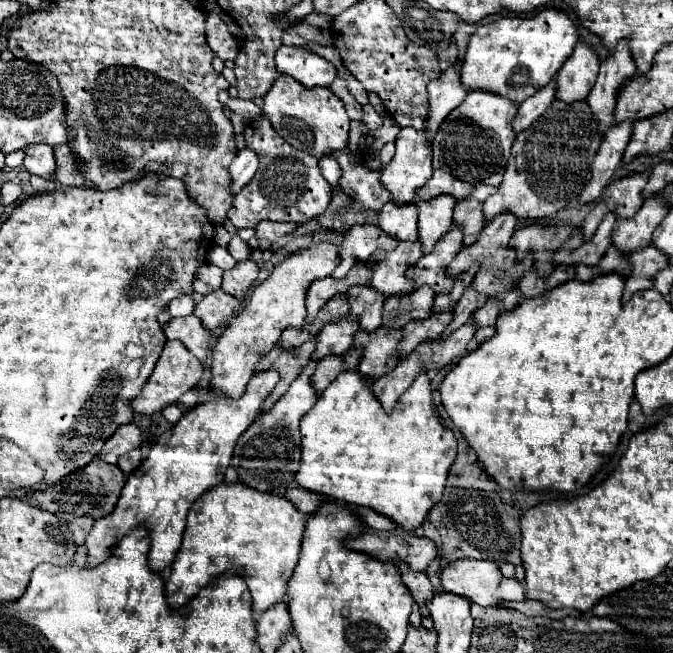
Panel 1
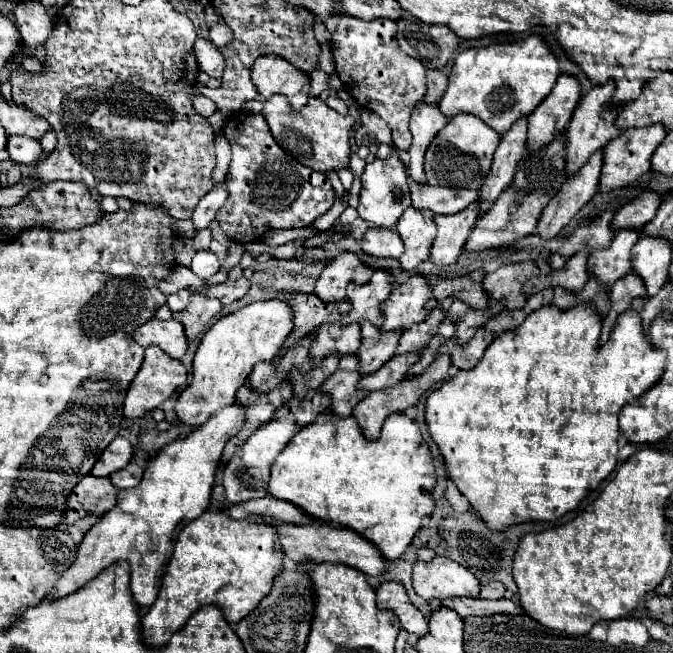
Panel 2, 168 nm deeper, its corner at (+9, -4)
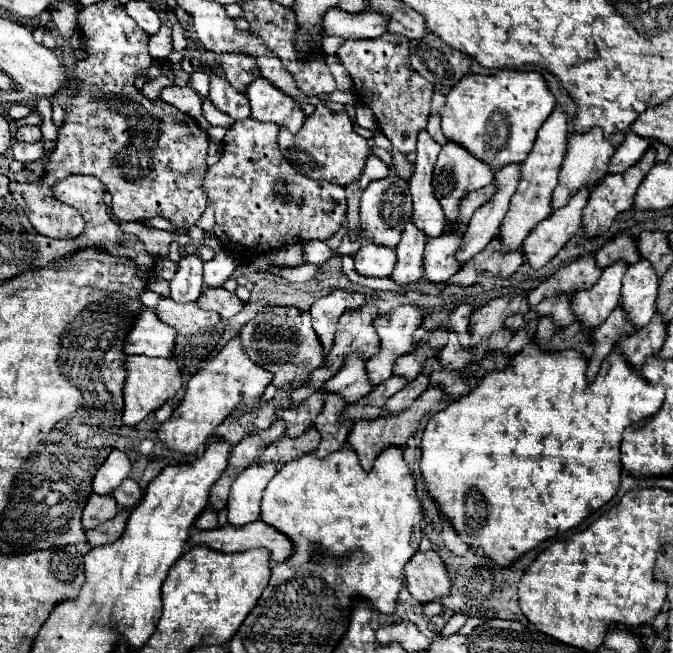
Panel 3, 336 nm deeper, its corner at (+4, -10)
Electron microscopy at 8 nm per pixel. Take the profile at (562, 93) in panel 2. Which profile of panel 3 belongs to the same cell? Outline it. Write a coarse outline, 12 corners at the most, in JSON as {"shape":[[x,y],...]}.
{"shape":[[556,106],[522,164],[500,228],[518,250],[552,214],[568,150],[568,114]]}

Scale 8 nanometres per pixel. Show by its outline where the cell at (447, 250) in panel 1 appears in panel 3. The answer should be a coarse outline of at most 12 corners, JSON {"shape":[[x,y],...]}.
{"shape":[[404,304],[376,318],[380,352],[366,362],[378,386],[412,352],[424,310]]}

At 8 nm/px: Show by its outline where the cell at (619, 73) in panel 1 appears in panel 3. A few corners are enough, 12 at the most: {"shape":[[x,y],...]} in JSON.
{"shape":[[624,132],[572,134],[552,206],[562,208],[582,186],[608,172]]}

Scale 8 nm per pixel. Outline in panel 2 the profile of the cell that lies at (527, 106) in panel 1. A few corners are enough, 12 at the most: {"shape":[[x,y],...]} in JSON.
{"shape":[[527,118],[501,138],[479,192],[479,216],[509,188],[525,154]]}

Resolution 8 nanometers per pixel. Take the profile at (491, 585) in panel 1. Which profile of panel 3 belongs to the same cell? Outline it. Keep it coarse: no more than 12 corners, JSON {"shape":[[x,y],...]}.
{"shape":[[434,550],[416,552],[404,584],[422,604],[452,590],[448,566]]}

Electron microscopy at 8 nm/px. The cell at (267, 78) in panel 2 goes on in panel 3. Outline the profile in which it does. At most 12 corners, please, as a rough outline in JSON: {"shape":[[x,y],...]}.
{"shape":[[262,76],[248,86],[252,118],[298,132],[300,102]]}

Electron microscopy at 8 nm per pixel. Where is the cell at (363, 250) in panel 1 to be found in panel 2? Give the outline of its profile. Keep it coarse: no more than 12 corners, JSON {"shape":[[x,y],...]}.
{"shape":[[343,252],[323,268],[313,294],[345,300],[349,282],[367,284],[373,270]]}

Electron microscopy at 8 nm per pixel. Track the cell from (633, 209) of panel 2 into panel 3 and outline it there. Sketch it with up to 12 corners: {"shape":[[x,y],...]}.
{"shape":[[620,232],[596,252],[600,268],[640,260],[636,236]]}

